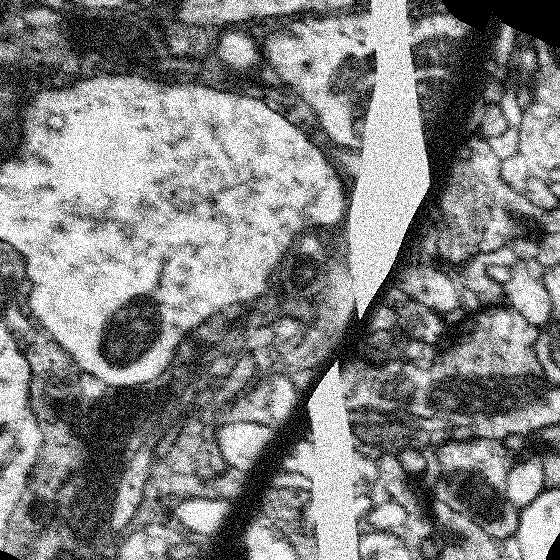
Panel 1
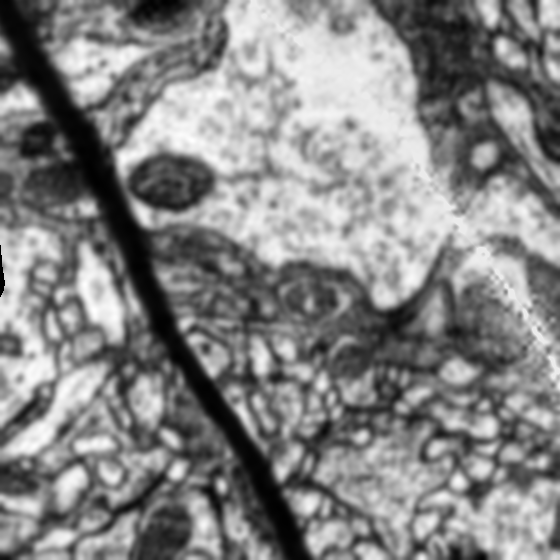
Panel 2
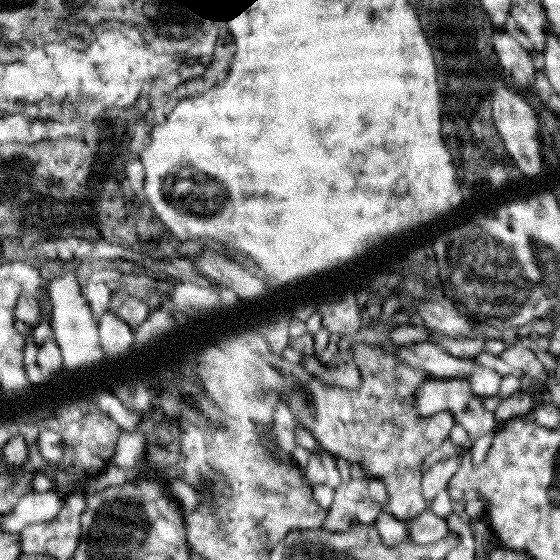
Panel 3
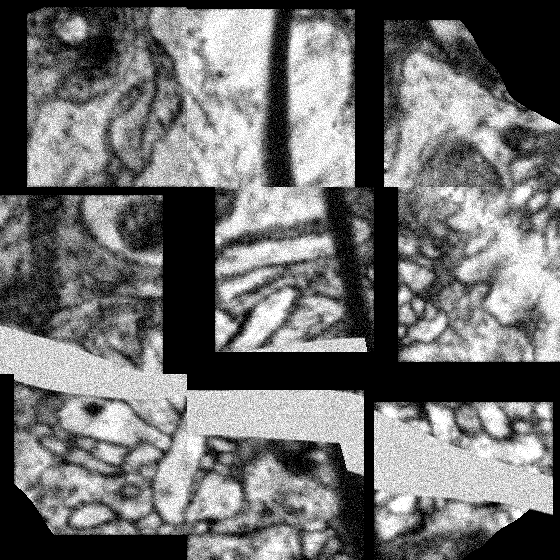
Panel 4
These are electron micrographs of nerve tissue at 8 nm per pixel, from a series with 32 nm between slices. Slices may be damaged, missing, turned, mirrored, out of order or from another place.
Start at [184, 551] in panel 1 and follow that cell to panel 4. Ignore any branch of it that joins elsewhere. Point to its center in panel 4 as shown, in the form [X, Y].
[61, 447]

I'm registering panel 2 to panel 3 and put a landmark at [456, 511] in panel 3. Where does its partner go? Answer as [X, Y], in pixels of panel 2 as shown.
[452, 553]

